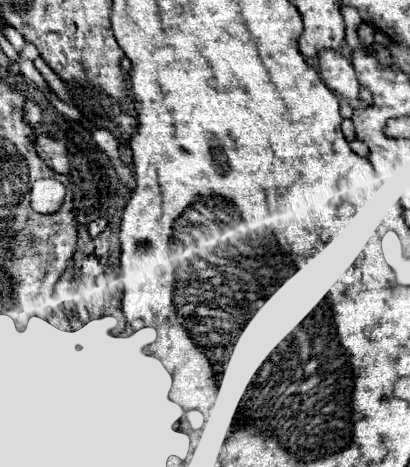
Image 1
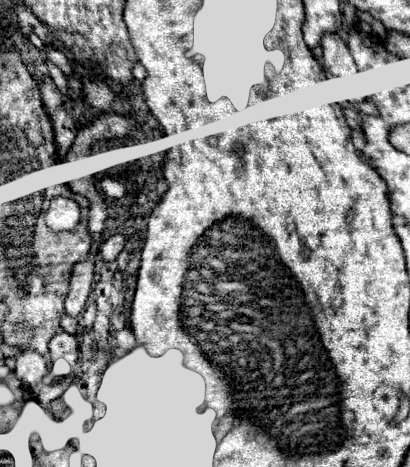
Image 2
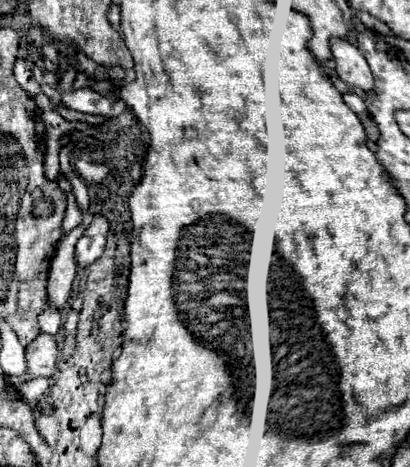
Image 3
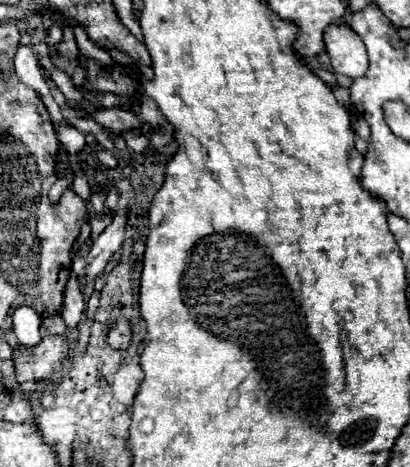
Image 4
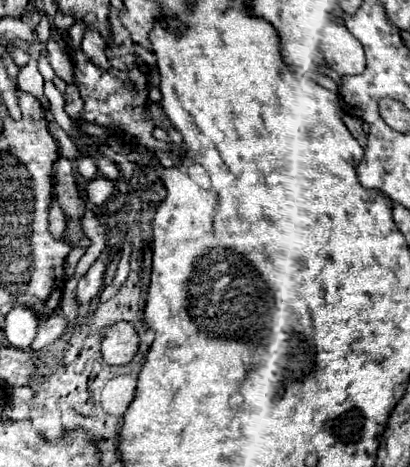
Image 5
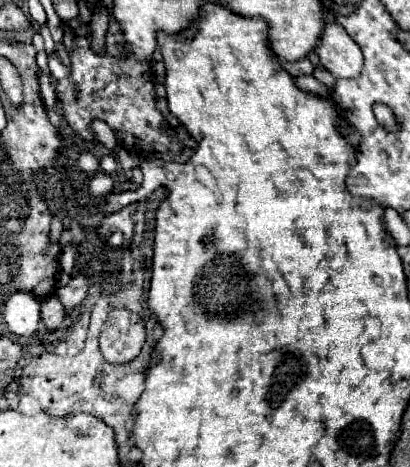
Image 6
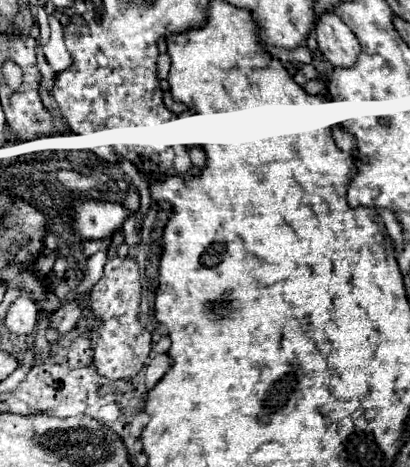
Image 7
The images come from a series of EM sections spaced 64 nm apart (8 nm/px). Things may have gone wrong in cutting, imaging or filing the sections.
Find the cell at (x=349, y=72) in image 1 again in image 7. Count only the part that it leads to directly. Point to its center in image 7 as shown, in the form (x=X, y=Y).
(x=336, y=42)

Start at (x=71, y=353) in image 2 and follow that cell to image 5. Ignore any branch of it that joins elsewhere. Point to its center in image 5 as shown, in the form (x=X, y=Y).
(x=17, y=367)

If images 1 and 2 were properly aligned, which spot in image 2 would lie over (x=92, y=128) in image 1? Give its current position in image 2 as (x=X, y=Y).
(x=111, y=132)

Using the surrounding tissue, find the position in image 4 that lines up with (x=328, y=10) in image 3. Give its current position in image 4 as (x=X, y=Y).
(x=325, y=4)

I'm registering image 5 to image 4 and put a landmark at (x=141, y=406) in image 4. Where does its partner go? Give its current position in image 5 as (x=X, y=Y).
(x=127, y=419)

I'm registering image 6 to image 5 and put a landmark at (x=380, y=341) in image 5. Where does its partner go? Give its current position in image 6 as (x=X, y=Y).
(x=379, y=347)

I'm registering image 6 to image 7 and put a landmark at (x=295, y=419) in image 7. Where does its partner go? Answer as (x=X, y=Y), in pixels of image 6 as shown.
(x=294, y=412)

